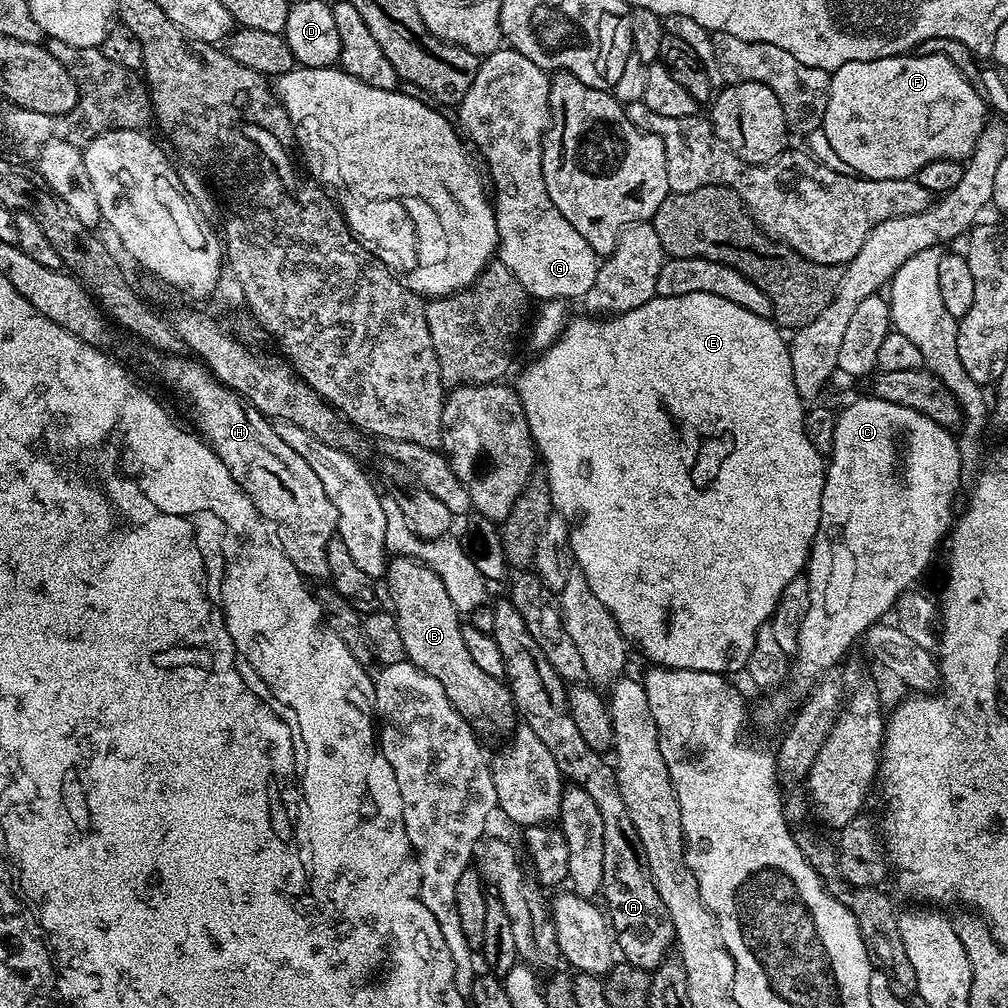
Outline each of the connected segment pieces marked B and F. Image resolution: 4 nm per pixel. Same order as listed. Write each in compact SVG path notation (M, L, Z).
M396 554L388 561L386 581L392 595L391 611L402 634L404 655L414 666L442 682L446 698L473 725L493 724L504 728L514 720L512 693L499 676L486 674L470 658L466 642L462 642L462 614L450 602L450 593L442 586L442 578L413 556Z
M939 51L929 56L905 54L903 56L867 60L866 62L846 62L846 66L838 66L835 72L831 73L828 82L828 101L826 102L826 114L822 125L826 134L826 142L830 142L830 150L834 150L834 154L838 154L838 158L842 158L844 168L849 173L863 176L866 180L885 180L886 178L907 180L915 177L916 172L922 170L922 166L926 166L926 162L938 162L939 160L967 161L986 123L986 117L984 117L986 101L978 91L977 85L973 81L972 84L960 73L959 66L950 57L943 56Z

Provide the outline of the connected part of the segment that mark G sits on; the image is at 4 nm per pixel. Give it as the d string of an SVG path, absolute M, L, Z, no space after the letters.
M501 46L480 61L478 74L474 74L474 82L470 90L466 90L466 98L458 105L460 112L459 127L466 133L467 139L472 139L471 147L484 155L488 163L488 172L492 175L494 192L494 207L496 210L496 225L498 226L498 259L503 262L522 282L529 297L543 302L547 300L570 301L571 296L583 298L594 286L594 278L598 267L598 257L594 250L590 250L590 242L558 214L554 202L550 202L550 194L546 194L546 182L542 178L542 146L544 133L552 115L548 99L550 98L550 76L543 72L526 54L518 54L514 49Z

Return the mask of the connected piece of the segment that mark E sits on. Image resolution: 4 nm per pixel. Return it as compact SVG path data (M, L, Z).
M682 294L681 296L652 297L650 302L638 306L634 310L626 310L619 314L609 315L607 318L593 318L583 314L577 320L569 319L560 332L560 336L544 351L541 351L533 364L524 368L524 373L514 381L514 387L520 394L520 401L526 414L526 422L530 426L532 442L536 446L539 459L542 461L543 471L550 486L550 498L552 507L568 523L570 534L570 546L572 547L571 559L575 567L583 573L590 582L590 588L594 590L594 596L610 610L614 622L618 622L620 633L624 639L636 644L652 659L653 665L661 668L677 668L678 670L702 670L703 672L718 672L721 674L733 674L747 665L751 650L754 648L755 635L759 628L769 623L773 612L776 611L776 603L780 600L782 590L794 577L805 571L808 563L808 555L812 553L812 543L818 534L818 522L822 518L822 490L824 489L824 474L826 460L818 450L810 444L804 429L804 417L806 413L805 401L800 399L798 386L794 386L794 370L790 366L790 354L788 353L789 341L785 333L769 317L750 314L750 310L742 310L742 306L734 306L734 302L726 302L726 298L718 298L718 294Z

